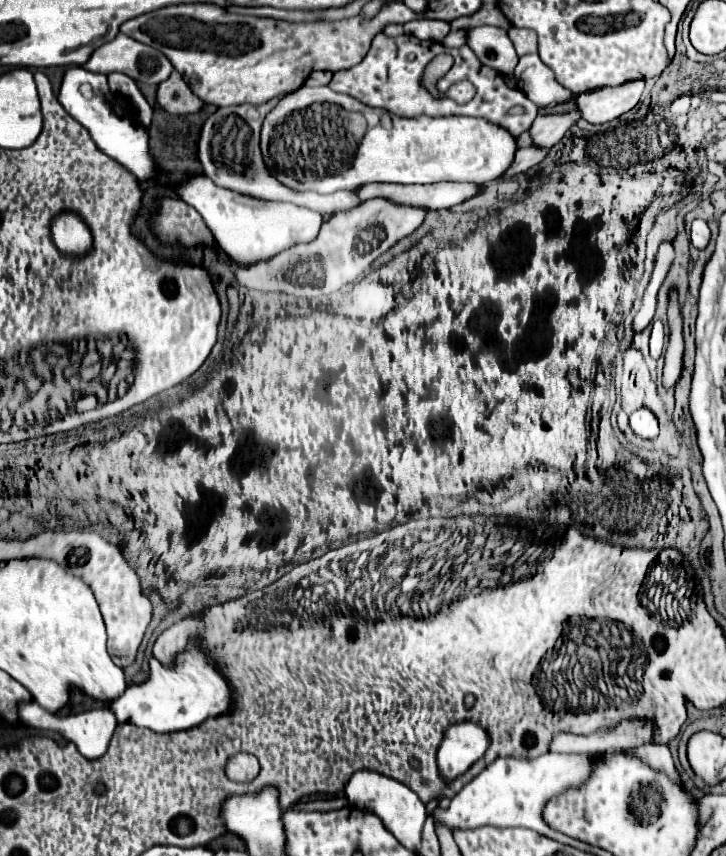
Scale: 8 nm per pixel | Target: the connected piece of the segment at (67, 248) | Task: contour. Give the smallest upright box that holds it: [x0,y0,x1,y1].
[53,214,91,256]

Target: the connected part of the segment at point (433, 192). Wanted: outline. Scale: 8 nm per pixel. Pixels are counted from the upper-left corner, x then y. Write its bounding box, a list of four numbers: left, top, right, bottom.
[359,182,483,210]

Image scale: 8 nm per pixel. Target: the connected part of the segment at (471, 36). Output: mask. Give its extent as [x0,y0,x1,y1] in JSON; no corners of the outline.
[467,26,515,74]

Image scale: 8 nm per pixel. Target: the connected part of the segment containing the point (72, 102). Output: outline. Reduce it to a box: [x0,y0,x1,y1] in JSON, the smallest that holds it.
[61,66,155,180]

